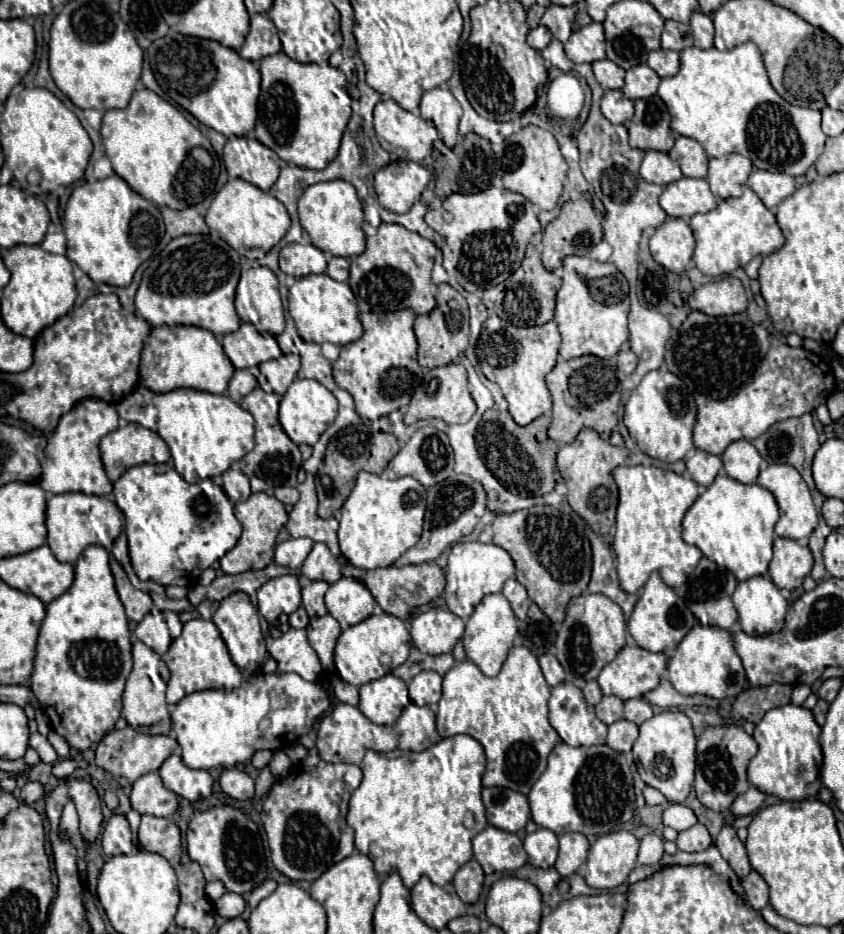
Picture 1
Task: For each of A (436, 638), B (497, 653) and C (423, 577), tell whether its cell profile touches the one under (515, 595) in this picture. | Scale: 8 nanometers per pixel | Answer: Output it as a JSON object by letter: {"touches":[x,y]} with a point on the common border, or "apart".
{"A":"apart","B":{"touches":[509,606]},"C":"apart"}

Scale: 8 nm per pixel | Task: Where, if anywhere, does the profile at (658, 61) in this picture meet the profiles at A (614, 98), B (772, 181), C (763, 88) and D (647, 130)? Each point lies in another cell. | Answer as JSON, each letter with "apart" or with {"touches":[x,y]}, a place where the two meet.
{"A":"apart","B":"apart","C":{"touches":[677,70]},"D":"apart"}

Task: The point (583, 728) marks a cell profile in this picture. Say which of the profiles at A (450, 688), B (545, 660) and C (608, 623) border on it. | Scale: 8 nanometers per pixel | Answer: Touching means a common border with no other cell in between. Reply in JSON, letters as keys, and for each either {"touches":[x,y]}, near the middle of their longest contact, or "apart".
{"A":{"touches":[548,718]},"B":{"touches":[560,683]},"C":{"touches":[573,683]}}

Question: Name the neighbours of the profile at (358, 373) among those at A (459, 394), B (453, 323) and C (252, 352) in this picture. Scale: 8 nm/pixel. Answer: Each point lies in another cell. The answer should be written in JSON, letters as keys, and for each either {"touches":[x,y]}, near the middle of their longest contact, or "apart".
{"A":{"touches":[416,387]},"B":{"touches":[417,343]},"C":"apart"}

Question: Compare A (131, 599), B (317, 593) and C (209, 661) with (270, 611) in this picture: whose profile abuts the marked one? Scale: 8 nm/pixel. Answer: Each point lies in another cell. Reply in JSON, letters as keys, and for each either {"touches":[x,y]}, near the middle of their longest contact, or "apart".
{"A":"apart","B":{"touches":[301,593]},"C":"apart"}

